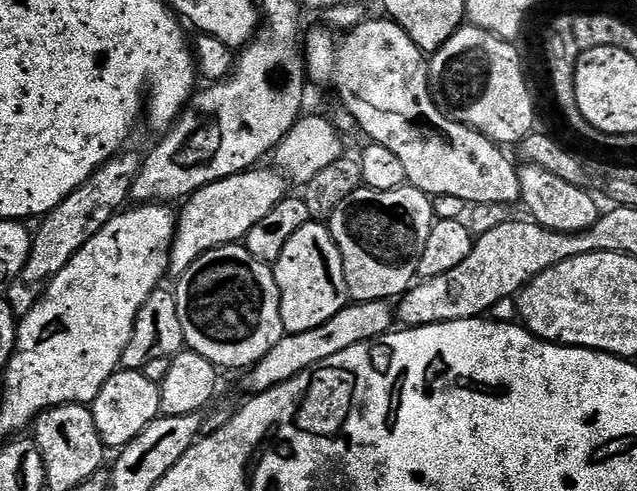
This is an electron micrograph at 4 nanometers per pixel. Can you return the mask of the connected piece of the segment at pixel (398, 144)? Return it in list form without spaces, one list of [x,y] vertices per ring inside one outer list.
[[[390,17],[383,19],[366,18],[354,29],[348,30],[338,39],[336,32],[311,31],[305,35],[305,58],[307,78],[319,87],[332,87],[343,101],[342,108],[354,117],[356,126],[368,136],[370,142],[385,145],[401,160],[408,184],[421,189],[425,194],[436,197],[452,195],[463,198],[468,205],[476,203],[506,203],[515,205],[520,202],[519,172],[516,164],[507,160],[500,144],[486,139],[480,131],[475,131],[463,123],[448,119],[447,112],[435,104],[431,95],[431,72],[429,59]]]

